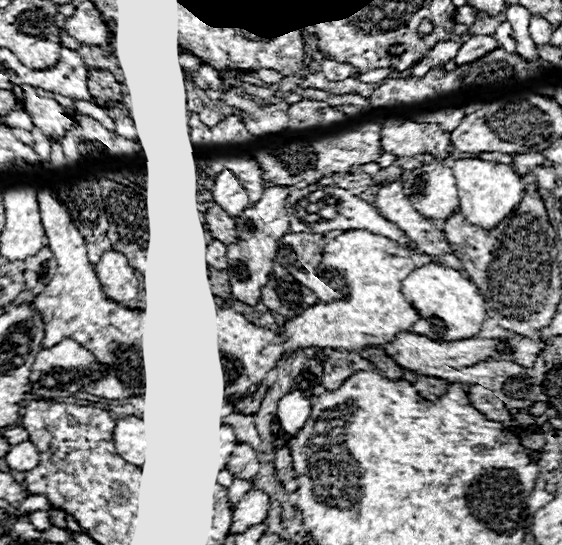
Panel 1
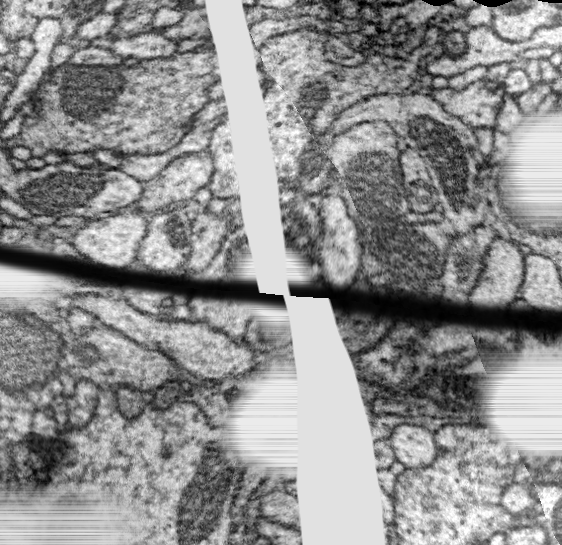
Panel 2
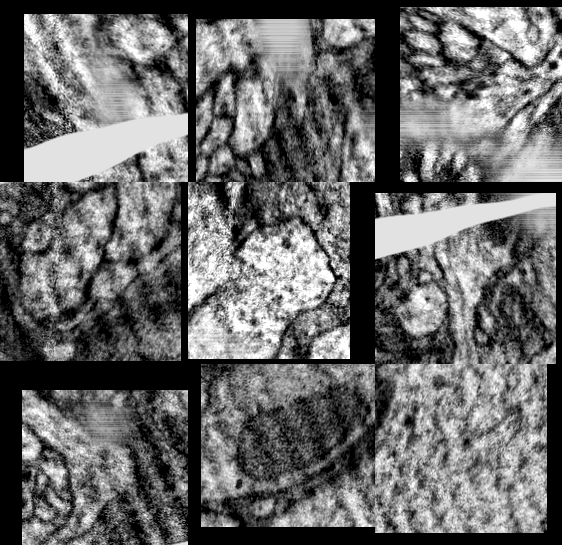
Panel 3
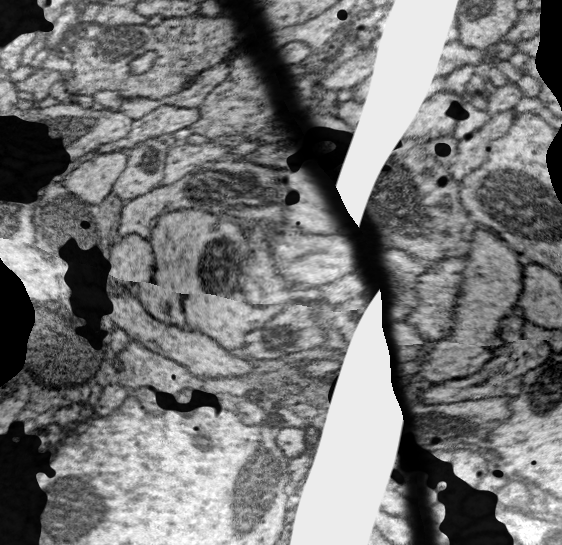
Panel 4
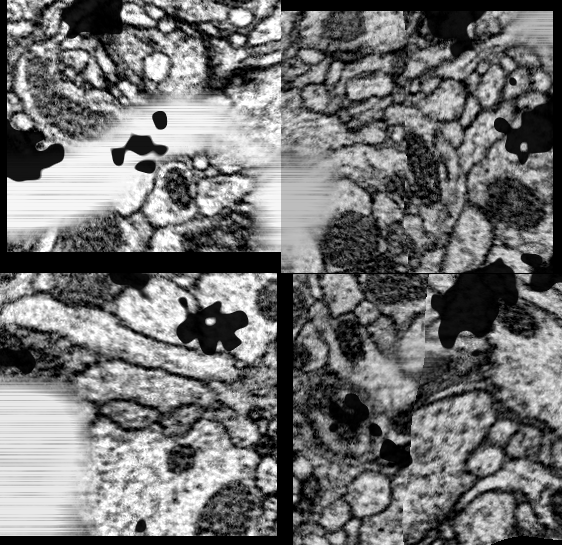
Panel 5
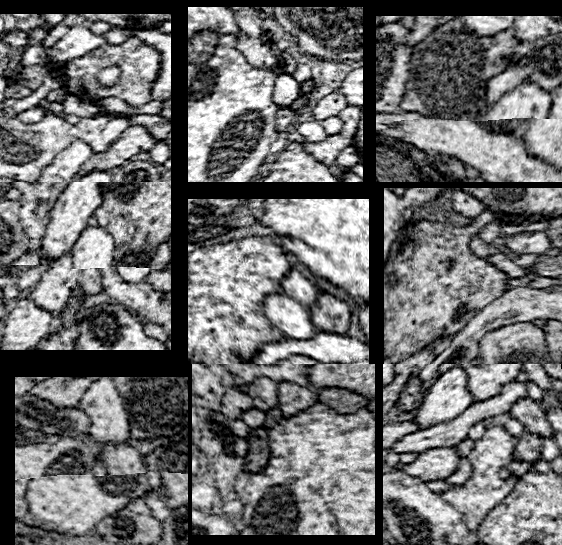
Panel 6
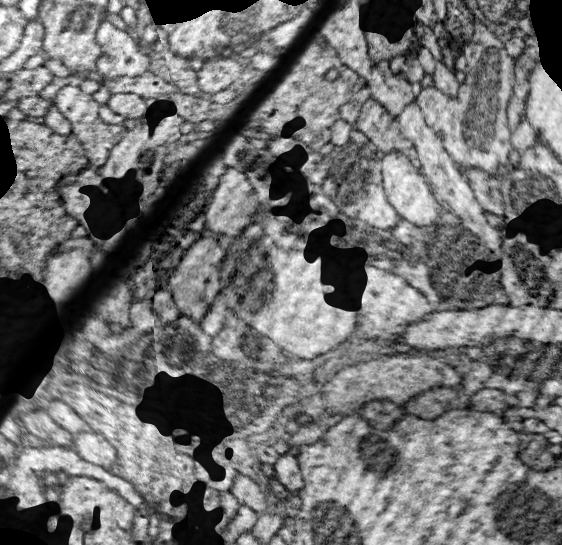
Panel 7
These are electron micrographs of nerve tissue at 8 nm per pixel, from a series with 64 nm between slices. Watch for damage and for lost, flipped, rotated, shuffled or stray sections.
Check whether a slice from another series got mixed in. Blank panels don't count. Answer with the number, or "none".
3

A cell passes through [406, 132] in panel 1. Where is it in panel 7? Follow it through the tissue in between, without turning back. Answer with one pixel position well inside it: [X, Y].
[372, 120]

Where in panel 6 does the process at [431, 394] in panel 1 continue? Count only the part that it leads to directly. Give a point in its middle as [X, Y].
[346, 403]

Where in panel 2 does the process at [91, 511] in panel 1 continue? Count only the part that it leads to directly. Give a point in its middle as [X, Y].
[431, 517]

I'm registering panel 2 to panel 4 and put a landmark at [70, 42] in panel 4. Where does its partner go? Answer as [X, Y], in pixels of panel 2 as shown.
[45, 89]

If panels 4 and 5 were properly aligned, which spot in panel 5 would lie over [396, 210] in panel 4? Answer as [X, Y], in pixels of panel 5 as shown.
[426, 184]

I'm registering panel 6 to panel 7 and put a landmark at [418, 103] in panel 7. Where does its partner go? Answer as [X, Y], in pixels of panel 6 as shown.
[73, 130]

